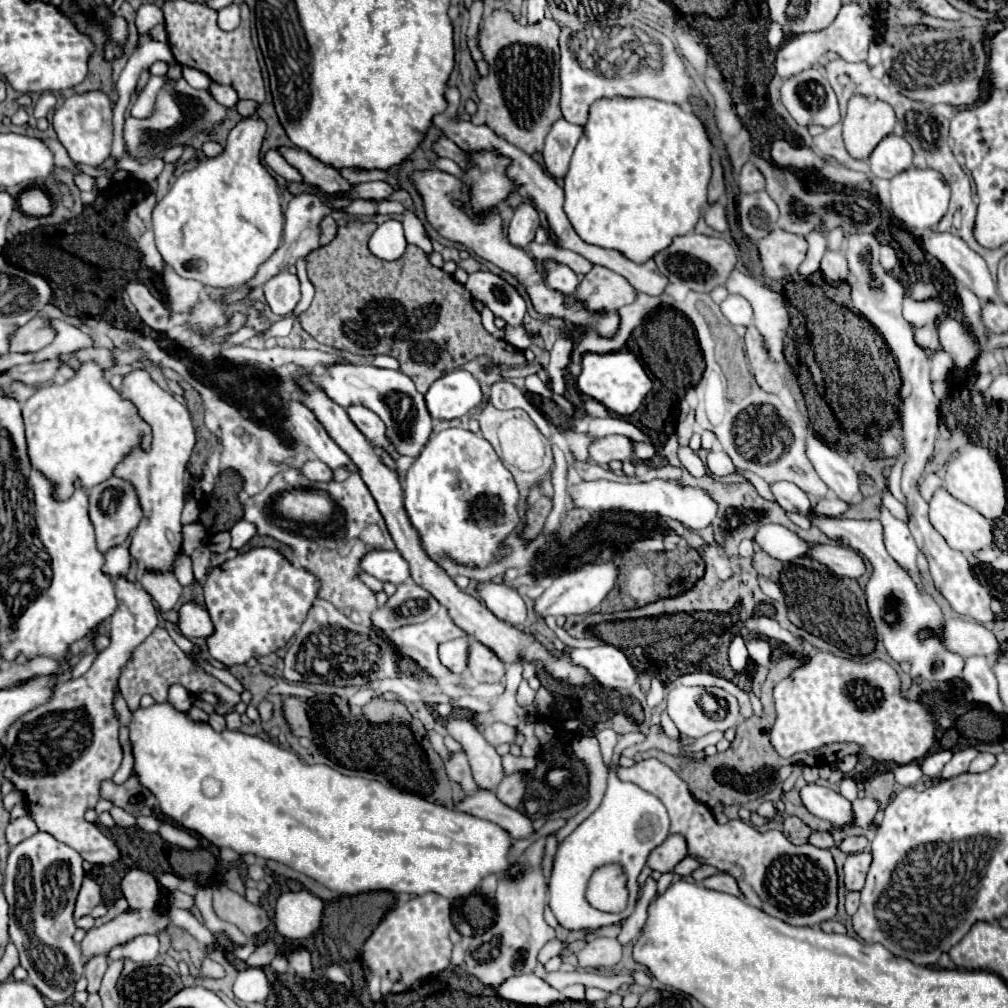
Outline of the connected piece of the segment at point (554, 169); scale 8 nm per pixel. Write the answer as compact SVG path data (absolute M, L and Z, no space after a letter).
M558 118L548 136L544 146L544 166L554 178L562 178L568 172L568 164L576 146L576 140L582 136L582 126L570 124L564 118Z

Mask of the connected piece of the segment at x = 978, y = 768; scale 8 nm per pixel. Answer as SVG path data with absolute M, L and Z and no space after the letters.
M980 752L980 754L972 760L970 770L972 770L972 772L984 772L984 770L988 770L990 766L994 766L994 762L996 762L996 756L994 756L994 754L990 754L990 752Z

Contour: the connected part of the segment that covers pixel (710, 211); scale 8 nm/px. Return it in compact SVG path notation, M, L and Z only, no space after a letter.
M712 204L706 208L706 214L704 214L704 220L706 224L716 230L716 232L726 232L728 230L728 220L726 220L726 214L724 214L724 206L722 204Z

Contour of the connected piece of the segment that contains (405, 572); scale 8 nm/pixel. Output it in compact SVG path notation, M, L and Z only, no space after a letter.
M372 550L372 552L368 552L362 558L362 570L382 582L392 582L396 586L410 578L408 562L400 556L398 550L390 550L390 552Z

